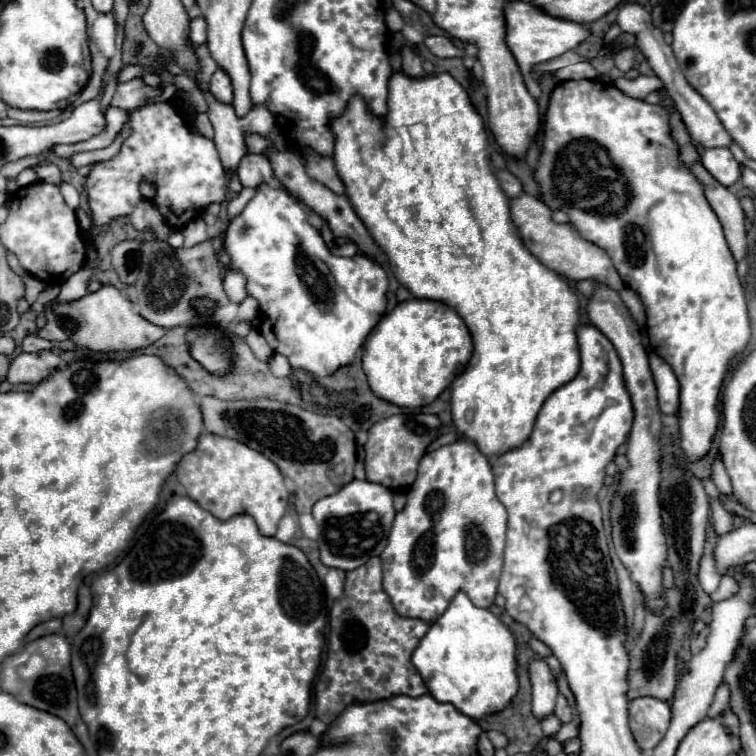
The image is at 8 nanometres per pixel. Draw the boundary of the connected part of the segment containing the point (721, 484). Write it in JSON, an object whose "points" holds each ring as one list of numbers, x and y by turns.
{"points":[[716,456,712,465,711,479,719,489,719,491,732,499,735,497,732,494,732,485,729,476,723,466,723,463,719,456]]}

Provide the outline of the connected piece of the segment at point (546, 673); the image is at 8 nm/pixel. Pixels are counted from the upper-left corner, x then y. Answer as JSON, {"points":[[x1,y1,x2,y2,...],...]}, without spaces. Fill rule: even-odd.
{"points":[[535,660,529,666,529,676,533,684,533,700,531,710,537,720,543,720,553,714,555,710,555,698,557,698,557,684,549,670,549,666,543,660]]}

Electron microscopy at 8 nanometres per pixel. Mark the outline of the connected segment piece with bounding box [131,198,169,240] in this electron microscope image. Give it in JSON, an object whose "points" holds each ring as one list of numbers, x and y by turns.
{"points":[[139,200,135,210,131,212,131,224,137,230,153,230,157,238,165,240,169,234,169,226,165,224,165,218,159,214,159,210,153,208,149,200]]}

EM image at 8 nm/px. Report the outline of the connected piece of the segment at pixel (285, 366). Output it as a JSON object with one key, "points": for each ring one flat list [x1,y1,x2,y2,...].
{"points":[[274,353,270,358,271,371,275,376,287,377,291,374,291,366,287,358,279,353]]}

